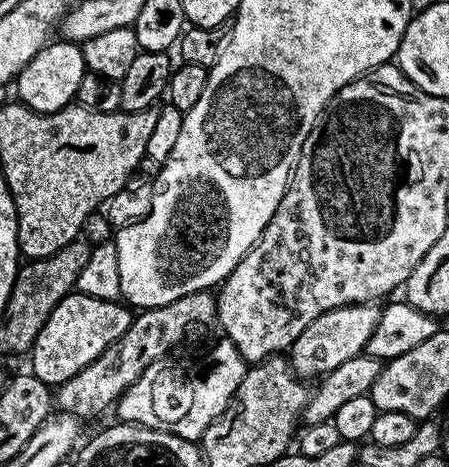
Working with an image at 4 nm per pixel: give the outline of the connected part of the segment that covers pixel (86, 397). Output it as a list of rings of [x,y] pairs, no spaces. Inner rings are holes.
[[[210,290],[201,291],[197,295],[186,295],[169,305],[151,307],[142,310],[131,320],[131,327],[113,345],[101,353],[101,356],[90,362],[80,373],[75,374],[64,384],[60,384],[55,393],[56,408],[64,414],[73,414],[78,419],[91,419],[107,410],[109,405],[114,406],[126,389],[149,367],[161,358],[164,358],[167,351],[178,345],[183,339],[183,334],[190,329],[194,323],[207,323],[216,318],[215,305],[217,299]]]

